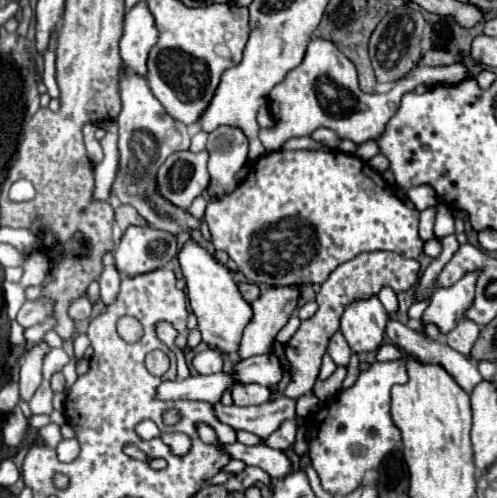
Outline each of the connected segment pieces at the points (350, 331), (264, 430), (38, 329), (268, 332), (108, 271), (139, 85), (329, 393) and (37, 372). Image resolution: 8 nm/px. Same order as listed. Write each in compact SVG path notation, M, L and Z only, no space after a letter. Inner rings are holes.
M371 296L353 300L345 308L339 330L343 332L353 352L373 352L381 346L387 320L387 310L377 296Z
M281 396L275 402L265 402L259 406L225 406L221 402L213 404L215 416L219 422L235 428L257 434L259 438L267 438L277 430L283 420L295 418L295 400Z
M47 318L43 324L37 324L37 326L33 326L33 328L27 328L27 330L25 330L25 340L27 340L27 342L43 340L43 334L53 328L53 322L55 322L53 318Z
M283 286L269 288L255 302L251 302L253 320L247 324L239 344L241 360L259 354L269 354L273 350L277 332L285 326L291 312L297 308L297 298L297 288Z
M111 252L105 254L103 264L105 264L105 270L103 270L101 278L99 278L99 286L101 286L101 300L103 300L105 306L109 306L119 294L119 280L121 280L121 276L117 274L117 270L113 270L113 256L111 256Z
M125 70L119 76L119 98L121 98L121 112L117 116L119 126L119 174L113 184L113 196L117 196L123 204L133 204L133 208L159 230L167 230L171 234L179 234L183 230L197 230L199 220L189 216L185 210L177 210L177 206L169 206L165 198L157 198L157 190L153 190L153 174L157 168L177 150L189 150L189 132L183 122L169 118L165 108L155 98L149 88L145 76Z
M337 368L327 380L319 380L315 382L313 386L313 394L321 400L321 402L329 402L329 398L335 398L343 380L345 380L345 374L347 374L347 368Z
M43 342L23 356L21 372L19 372L19 396L25 402L31 400L31 396L35 394L35 390L41 384L41 358L47 352L49 352L49 346Z

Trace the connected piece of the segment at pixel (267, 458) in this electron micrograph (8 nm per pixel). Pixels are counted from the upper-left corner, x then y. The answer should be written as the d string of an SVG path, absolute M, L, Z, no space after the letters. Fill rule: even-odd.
M241 442L223 444L221 450L229 454L229 458L243 460L247 466L259 466L271 478L285 478L291 472L291 462L281 450L273 450L269 446L245 446Z

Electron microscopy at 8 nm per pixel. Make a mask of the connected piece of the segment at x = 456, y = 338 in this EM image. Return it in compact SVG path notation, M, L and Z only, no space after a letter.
M461 320L449 334L447 334L447 344L461 352L463 356L469 356L469 350L471 346L475 344L479 336L479 326L475 322L469 322L469 320Z

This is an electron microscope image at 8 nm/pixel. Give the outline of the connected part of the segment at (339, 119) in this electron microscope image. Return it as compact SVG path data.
M311 38L303 62L297 68L289 70L283 82L279 82L271 90L269 108L275 118L275 126L267 130L259 130L259 138L267 152L277 150L289 138L311 136L311 132L321 126L333 130L339 138L351 140L355 144L377 140L385 132L385 126L391 120L391 116L397 112L403 94L413 92L419 84L427 84L427 86L457 84L465 76L467 76L465 66L457 62L443 68L417 66L405 78L401 78L395 84L395 88L389 90L387 94L365 94L363 90L359 90L357 70L353 62L349 62L349 58L341 54L341 50L333 42Z

